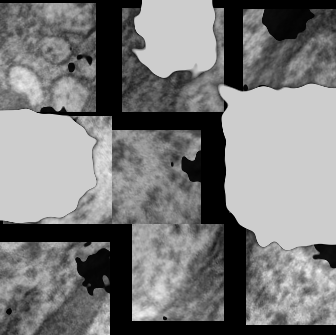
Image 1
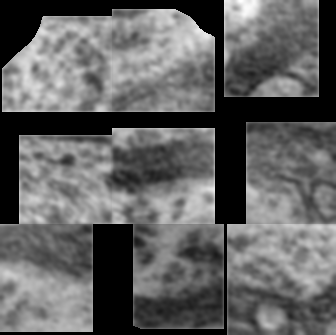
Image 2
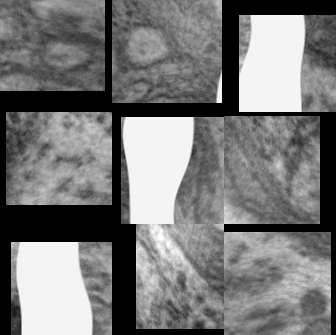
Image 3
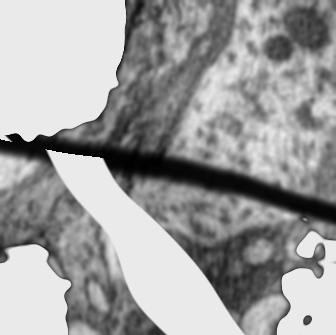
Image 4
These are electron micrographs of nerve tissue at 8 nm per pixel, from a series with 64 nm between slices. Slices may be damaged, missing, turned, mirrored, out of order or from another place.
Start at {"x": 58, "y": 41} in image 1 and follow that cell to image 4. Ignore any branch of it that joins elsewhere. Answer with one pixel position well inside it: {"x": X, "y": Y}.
{"x": 98, "y": 300}

